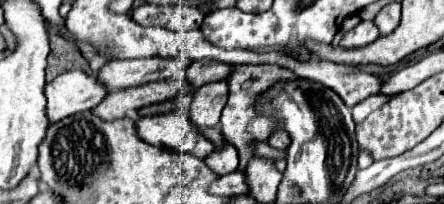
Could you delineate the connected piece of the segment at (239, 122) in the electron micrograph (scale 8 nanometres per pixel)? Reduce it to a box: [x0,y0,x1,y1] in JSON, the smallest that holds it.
[221,64,295,170]

